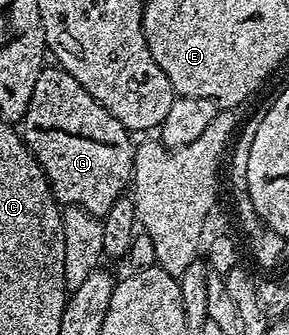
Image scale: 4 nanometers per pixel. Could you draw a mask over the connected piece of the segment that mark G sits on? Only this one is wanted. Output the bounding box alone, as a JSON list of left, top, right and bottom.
[19,67,135,218]

